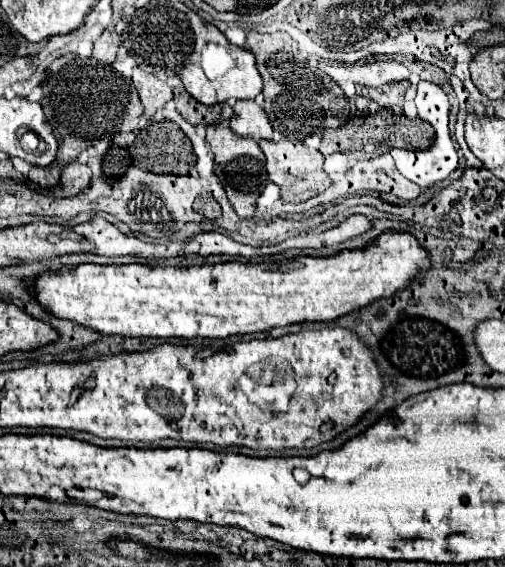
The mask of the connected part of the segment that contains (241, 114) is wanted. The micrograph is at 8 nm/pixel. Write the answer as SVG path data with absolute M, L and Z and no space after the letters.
M236 101L234 115L230 117L230 129L240 137L272 139L272 125L266 111L254 101Z

